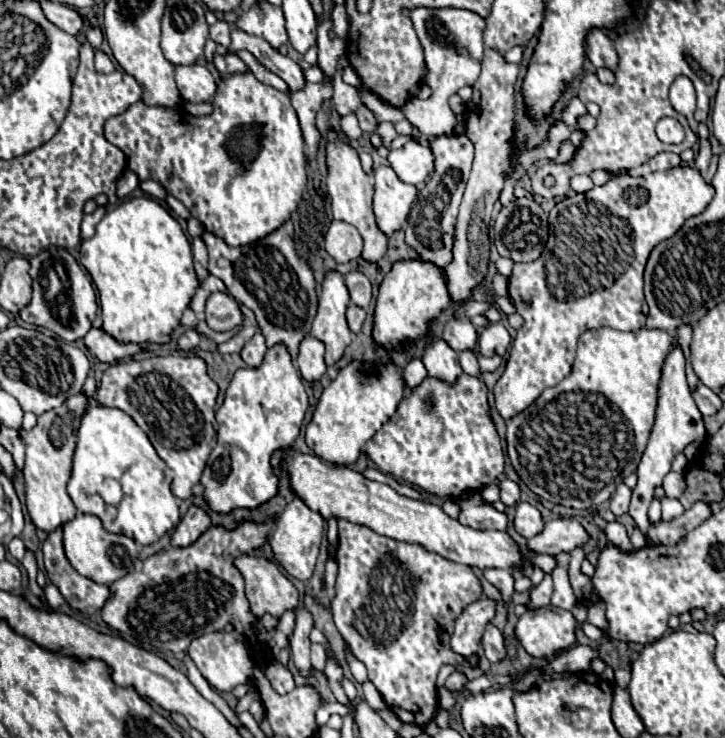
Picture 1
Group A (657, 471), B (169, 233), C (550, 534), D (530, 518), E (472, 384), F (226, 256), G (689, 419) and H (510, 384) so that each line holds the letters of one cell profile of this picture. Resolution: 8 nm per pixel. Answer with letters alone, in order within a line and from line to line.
A G
B
C
D
E
F
H

